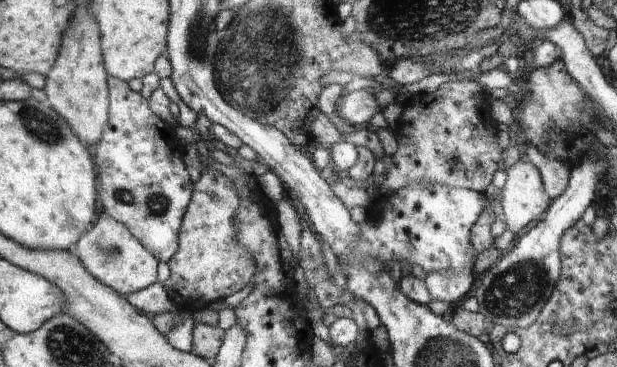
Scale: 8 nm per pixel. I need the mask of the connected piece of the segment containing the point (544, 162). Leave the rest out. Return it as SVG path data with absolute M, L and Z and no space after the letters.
M532 144L523 146L526 160L530 161L541 173L545 191L550 197L557 199L569 186L572 168L564 161L546 156Z

